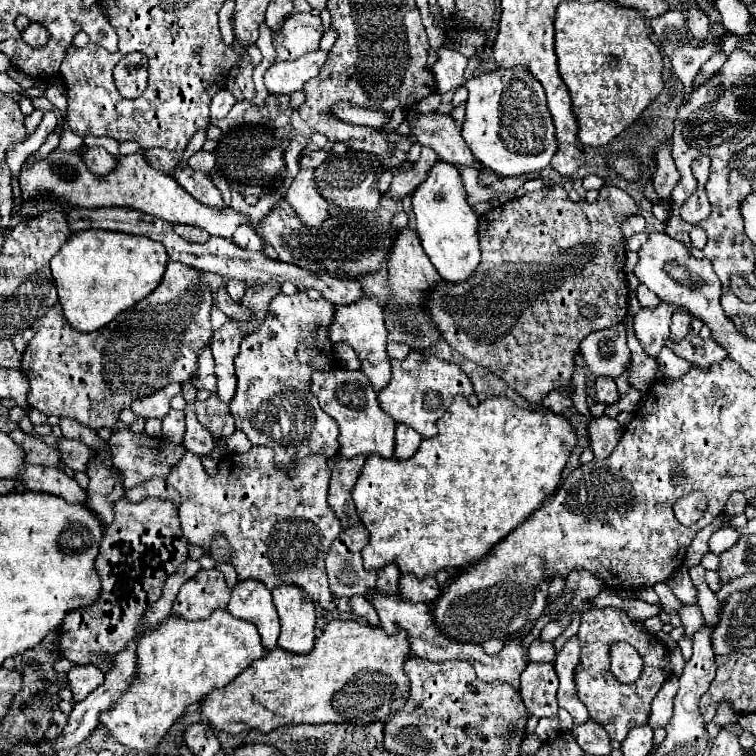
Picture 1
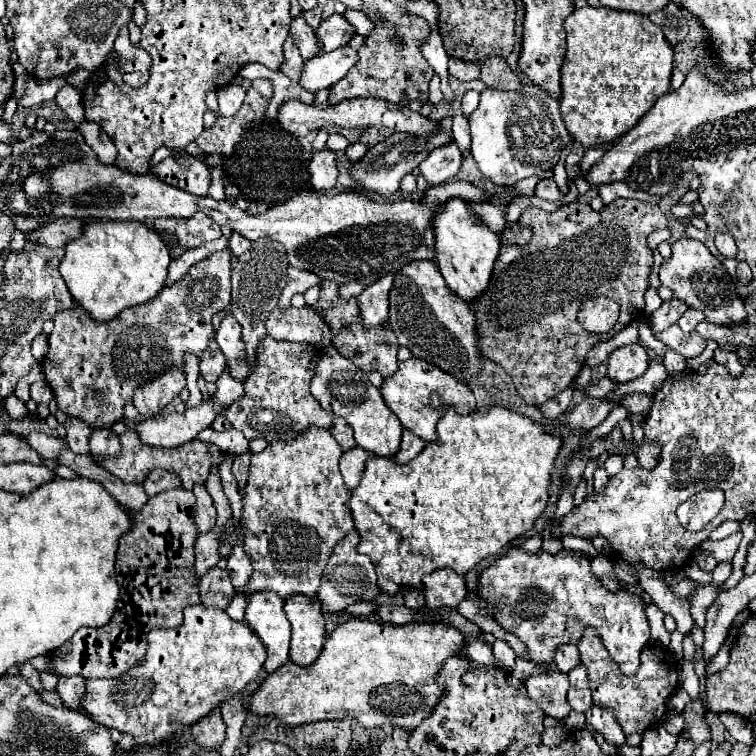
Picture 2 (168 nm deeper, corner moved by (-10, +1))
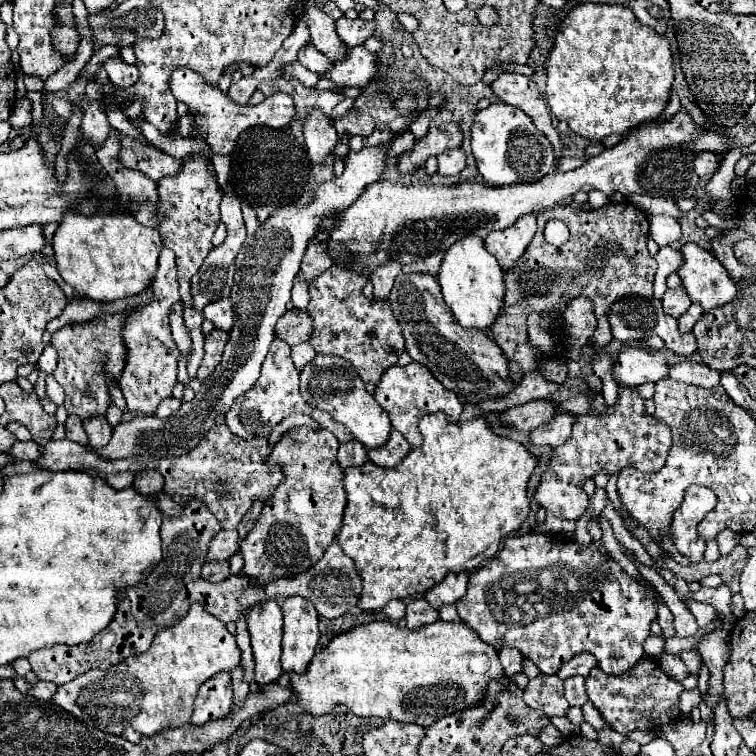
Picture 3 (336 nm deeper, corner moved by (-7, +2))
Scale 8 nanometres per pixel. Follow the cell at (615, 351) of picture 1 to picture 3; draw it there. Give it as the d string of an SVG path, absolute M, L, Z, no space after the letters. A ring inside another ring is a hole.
M625 347L613 363L613 379L621 385L643 385L665 379L669 365L661 353L647 351L643 347Z

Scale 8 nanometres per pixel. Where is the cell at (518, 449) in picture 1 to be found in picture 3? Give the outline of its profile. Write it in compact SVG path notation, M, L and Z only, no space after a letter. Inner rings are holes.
M431 413L425 415L419 421L419 431L423 433L423 445L417 449L411 449L411 453L397 465L397 467L377 467L375 463L367 461L361 467L349 467L345 471L345 489L347 489L347 507L345 507L345 517L343 517L343 527L337 535L345 555L349 555L355 561L355 567L359 571L359 575L363 577L363 593L359 597L359 607L363 611L373 611L373 609L381 609L385 607L391 599L403 599L403 597L417 597L423 595L427 589L431 589L433 585L437 585L449 571L475 571L481 567L481 563L485 563L485 559L495 557L495 553L499 551L499 543L501 539L505 539L507 535L515 533L523 521L527 519L529 511L531 511L531 503L527 497L527 483L531 479L533 469L539 463L539 457L535 457L533 453L527 451L527 447L523 447L519 441L507 439L507 437L499 437L497 433L493 433L491 423L479 415L473 417L469 421L459 421L459 423L449 423L441 413Z

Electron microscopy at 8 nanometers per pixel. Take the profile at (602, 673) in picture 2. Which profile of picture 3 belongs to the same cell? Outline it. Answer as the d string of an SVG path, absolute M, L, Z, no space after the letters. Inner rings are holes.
M643 657L637 667L621 677L605 675L599 667L595 667L587 677L587 697L599 709L603 719L615 729L617 733L627 735L635 729L653 729L665 723L673 723L679 719L679 693L683 691L681 683L667 677L659 665L659 659Z

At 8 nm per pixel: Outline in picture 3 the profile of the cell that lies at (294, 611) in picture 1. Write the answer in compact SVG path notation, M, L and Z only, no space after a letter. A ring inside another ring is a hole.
M287 597L283 609L283 671L305 673L319 645L319 619L313 603L305 597Z

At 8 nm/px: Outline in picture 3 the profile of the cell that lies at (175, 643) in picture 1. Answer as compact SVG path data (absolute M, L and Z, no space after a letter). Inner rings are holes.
M195 603L177 625L153 637L147 653L129 657L105 671L87 671L61 685L53 701L83 723L113 735L121 735L127 727L133 727L141 735L155 735L169 727L187 725L201 683L221 671L237 669L239 661L241 649L237 647L235 635L231 635L217 617Z

